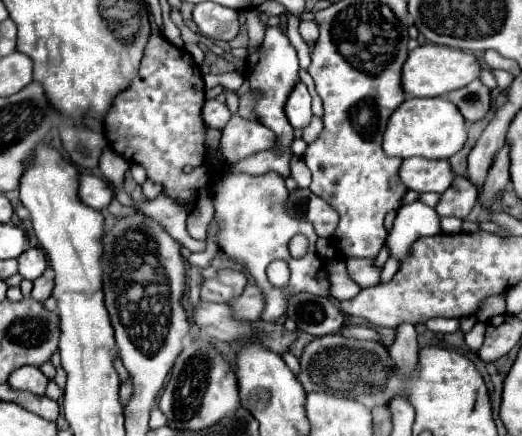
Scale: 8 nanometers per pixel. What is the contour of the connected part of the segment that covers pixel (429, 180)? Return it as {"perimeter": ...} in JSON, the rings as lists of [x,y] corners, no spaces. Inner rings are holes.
{"perimeter":[[[411,157],[403,161],[399,177],[413,191],[443,193],[453,183],[453,169],[449,161],[443,159],[431,161],[431,159]]]}

